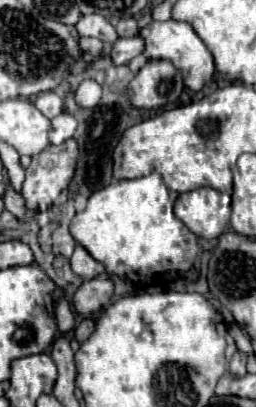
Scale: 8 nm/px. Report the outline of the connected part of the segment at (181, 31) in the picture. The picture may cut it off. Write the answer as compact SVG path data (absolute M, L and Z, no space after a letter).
M168 19L164 23L152 21L144 29L140 29L140 37L144 37L144 57L152 59L152 61L160 61L160 59L172 61L176 65L176 69L180 69L180 73L184 77L184 85L188 89L200 91L204 87L204 83L212 79L212 75L214 75L212 53L202 43L202 39L194 33L192 25L174 21L174 19Z

